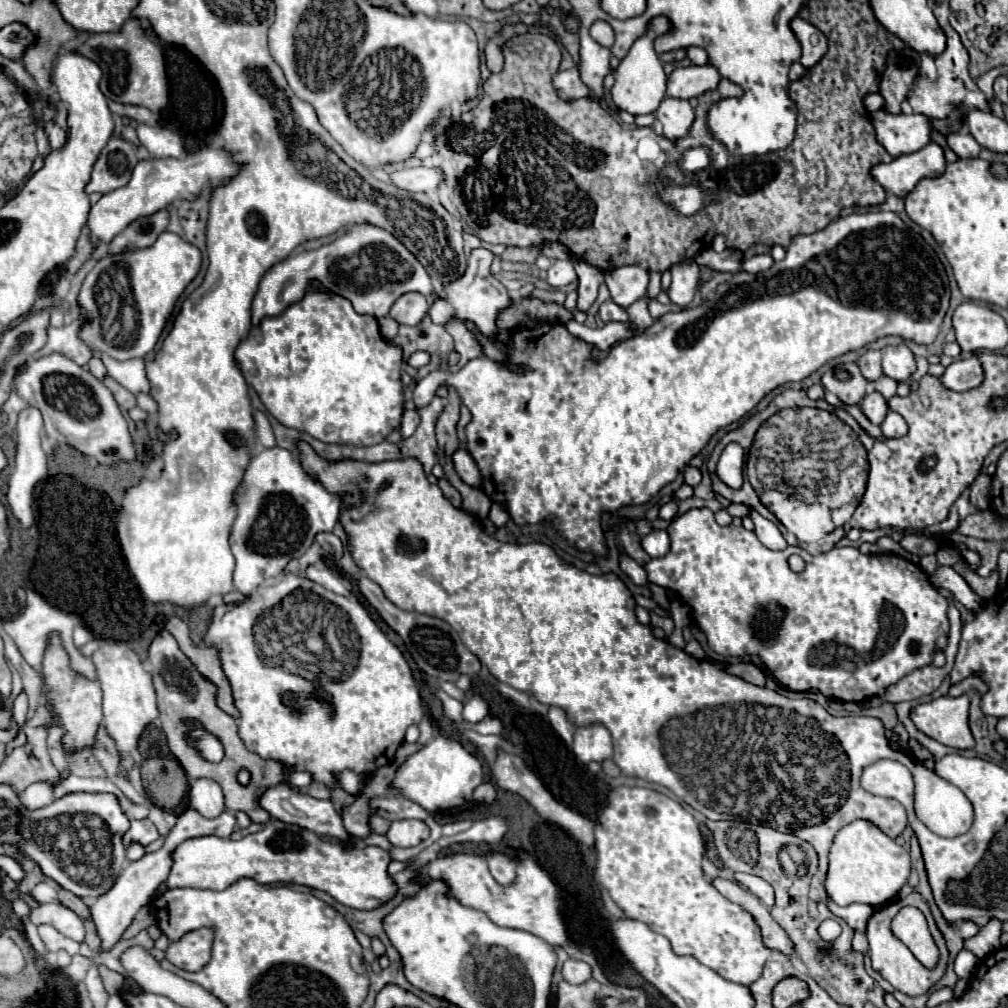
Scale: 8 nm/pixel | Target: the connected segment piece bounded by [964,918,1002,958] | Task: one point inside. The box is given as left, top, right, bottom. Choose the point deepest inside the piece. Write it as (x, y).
(987, 940)

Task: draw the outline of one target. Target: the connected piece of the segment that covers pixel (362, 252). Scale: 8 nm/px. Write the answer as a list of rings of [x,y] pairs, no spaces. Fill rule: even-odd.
[[[352,224],[346,234],[318,250],[304,250],[278,262],[260,282],[258,294],[251,308],[252,326],[262,318],[280,315],[288,306],[302,300],[310,280],[320,280],[328,290],[350,298],[354,310],[360,314],[374,314],[376,318],[388,316],[396,298],[406,292],[432,294],[432,282],[426,268],[416,256],[388,230],[374,224]]]

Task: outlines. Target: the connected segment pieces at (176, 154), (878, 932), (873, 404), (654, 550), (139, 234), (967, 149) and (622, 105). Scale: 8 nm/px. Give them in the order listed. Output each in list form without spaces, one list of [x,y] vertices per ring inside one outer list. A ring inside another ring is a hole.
[[[136,126],[140,144],[154,156],[154,158],[180,158],[184,152],[184,142],[180,134],[162,128],[162,126]]]
[[[912,892],[912,894],[908,894],[906,898],[896,900],[896,902],[890,902],[890,904],[886,904],[886,906],[882,906],[880,910],[876,910],[876,912],[872,914],[872,918],[868,920],[866,938],[868,938],[868,942],[870,942],[868,954],[870,954],[870,960],[872,960],[872,968],[878,970],[898,992],[902,992],[902,994],[906,994],[906,996],[912,996],[912,998],[914,998],[914,996],[926,994],[926,992],[946,974],[946,966],[948,966],[948,958],[950,958],[948,948],[946,948],[946,940],[944,940],[942,932],[938,930],[934,918],[932,918],[932,912],[930,912],[930,908],[928,908],[928,904],[924,902],[924,898],[922,898],[918,892]],[[904,906],[916,906],[918,910],[922,910],[922,914],[924,914],[926,920],[928,920],[930,934],[932,934],[932,938],[934,938],[938,950],[942,952],[942,958],[940,958],[940,962],[938,962],[938,966],[936,966],[934,970],[926,970],[926,968],[912,956],[912,952],[892,934],[890,922],[892,922],[892,918],[898,914],[898,910],[904,908]]]
[[[870,392],[864,396],[864,400],[860,402],[860,408],[862,412],[866,414],[866,418],[872,422],[872,424],[882,424],[882,420],[886,418],[888,414],[888,406],[886,406],[886,400],[882,394],[878,392]]]
[[[652,530],[648,536],[642,538],[642,548],[650,556],[664,556],[670,550],[670,538],[666,530]]]
[[[158,210],[156,214],[138,218],[108,244],[108,250],[110,254],[120,254],[134,248],[146,248],[154,244],[154,240],[162,230],[166,230],[166,226],[168,226],[168,210]]]
[[[968,132],[948,134],[946,140],[948,140],[948,146],[956,152],[958,158],[976,158],[978,152],[982,150],[982,146]]]
[[[654,16],[648,22],[648,30],[632,44],[630,52],[620,60],[620,66],[614,72],[616,82],[610,90],[612,100],[620,110],[630,112],[634,116],[650,114],[650,112],[656,112],[656,108],[664,100],[664,96],[666,96],[666,72],[662,68],[662,62],[658,60],[658,54],[654,52],[654,38],[658,38],[670,30],[672,30],[672,22],[666,16]]]

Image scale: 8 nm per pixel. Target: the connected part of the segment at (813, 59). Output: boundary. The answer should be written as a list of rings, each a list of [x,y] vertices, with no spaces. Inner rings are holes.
[[[794,18],[790,26],[792,26],[792,30],[794,30],[794,34],[802,46],[802,56],[798,62],[804,68],[816,66],[828,50],[826,36],[814,24],[810,24],[808,20],[802,20],[802,18]]]

